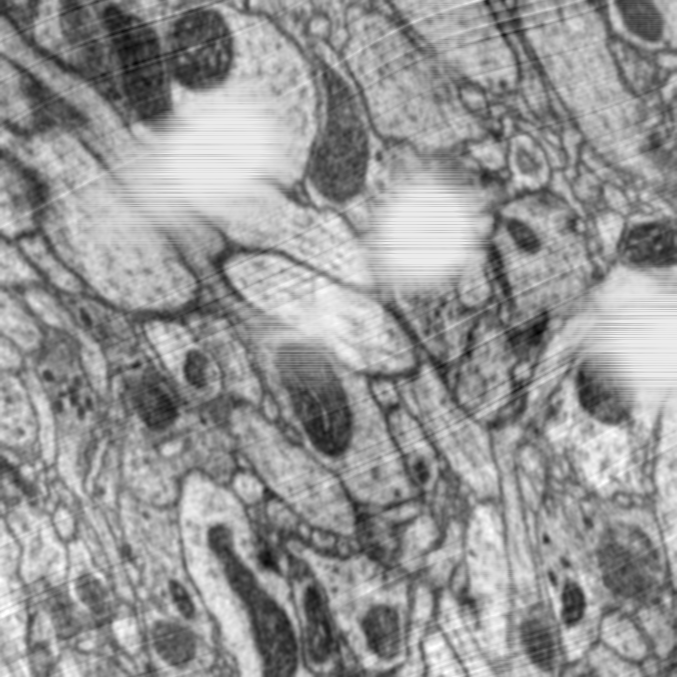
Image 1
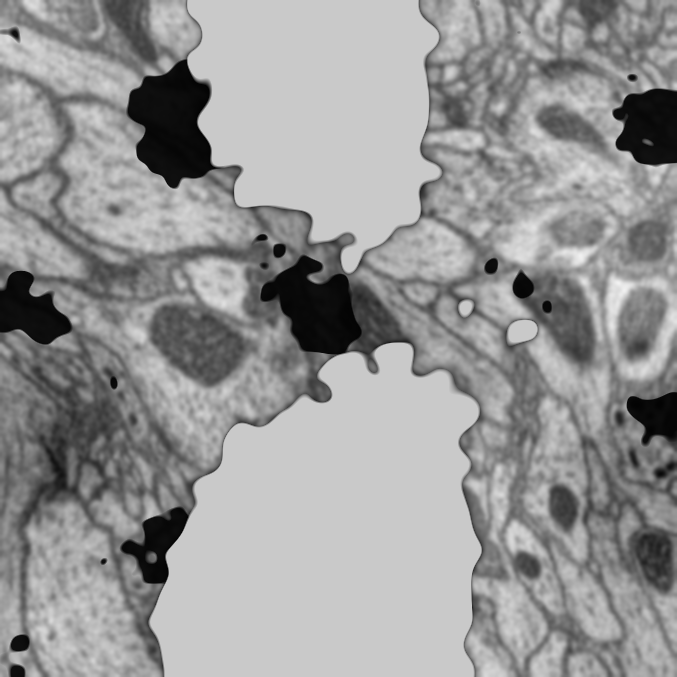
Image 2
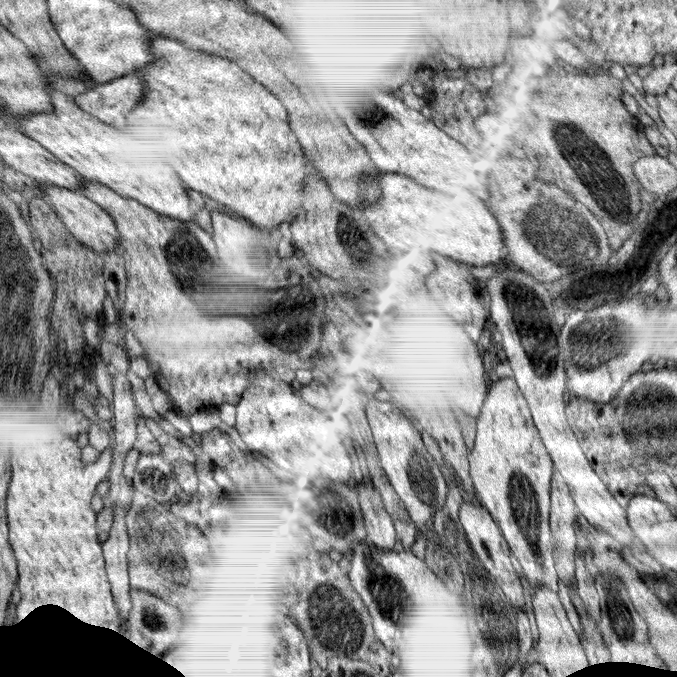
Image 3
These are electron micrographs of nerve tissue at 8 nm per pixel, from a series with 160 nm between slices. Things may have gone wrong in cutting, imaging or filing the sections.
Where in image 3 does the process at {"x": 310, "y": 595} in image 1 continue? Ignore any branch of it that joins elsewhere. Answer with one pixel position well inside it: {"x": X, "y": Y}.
{"x": 381, "y": 528}

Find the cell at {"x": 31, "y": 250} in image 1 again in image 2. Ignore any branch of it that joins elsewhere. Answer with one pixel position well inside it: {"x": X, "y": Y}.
{"x": 39, "y": 192}

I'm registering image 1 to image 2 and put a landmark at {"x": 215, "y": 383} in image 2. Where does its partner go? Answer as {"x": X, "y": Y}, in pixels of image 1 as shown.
{"x": 161, "y": 437}

